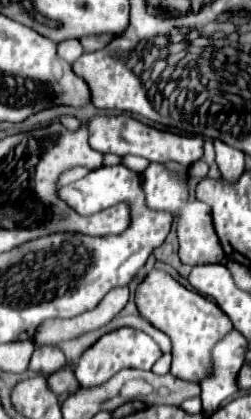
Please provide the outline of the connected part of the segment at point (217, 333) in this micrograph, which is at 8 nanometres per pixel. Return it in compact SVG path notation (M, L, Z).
M153 269L147 279L137 287L135 303L139 307L139 313L157 329L167 333L173 343L173 363L171 363L171 375L185 379L185 381L197 381L207 373L207 367L211 365L211 347L233 329L231 319L213 303L211 299L203 297L197 291L189 291L179 281L175 281L169 273Z

